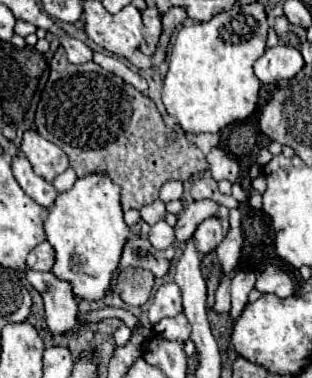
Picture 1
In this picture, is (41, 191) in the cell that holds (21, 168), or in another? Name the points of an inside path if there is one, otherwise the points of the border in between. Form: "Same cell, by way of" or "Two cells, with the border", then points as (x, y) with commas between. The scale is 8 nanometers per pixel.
Same cell, by way of (28, 170)

